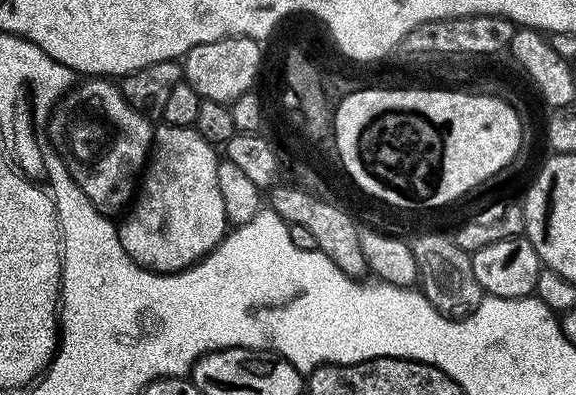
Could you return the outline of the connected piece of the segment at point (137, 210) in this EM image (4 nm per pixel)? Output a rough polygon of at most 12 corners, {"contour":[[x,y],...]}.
{"contour":[[154,128],[118,224],[132,263],[184,271],[228,234],[213,144]]}

